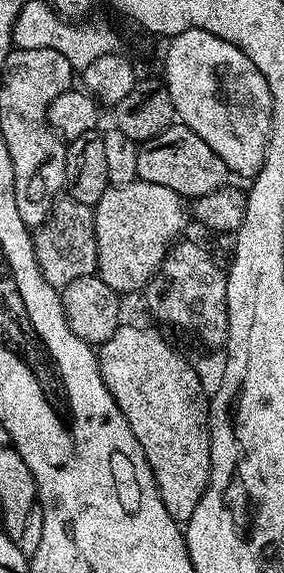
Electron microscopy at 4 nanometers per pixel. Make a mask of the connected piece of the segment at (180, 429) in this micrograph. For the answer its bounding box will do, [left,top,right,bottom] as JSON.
[98,322,212,525]

